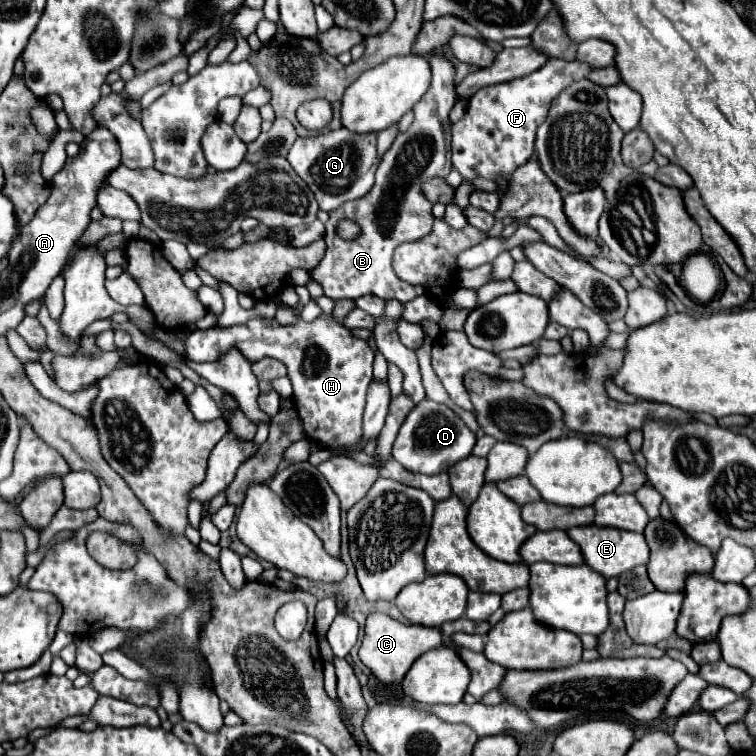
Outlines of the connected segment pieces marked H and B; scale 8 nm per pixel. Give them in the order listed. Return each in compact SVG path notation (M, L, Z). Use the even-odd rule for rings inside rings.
M327 315L319 317L313 323L295 323L295 325L279 325L277 321L255 319L245 325L213 325L205 331L193 331L185 341L187 359L197 363L217 361L227 349L239 349L247 361L259 361L263 357L277 357L287 367L287 377L293 385L293 403L299 419L303 421L303 429L309 441L315 441L327 449L343 449L355 447L363 439L363 409L369 381L373 379L373 349L365 339L355 337L347 327L331 321Z
M431 53L429 57L429 65L433 71L433 81L429 91L421 97L421 101L413 107L415 111L415 121L411 123L411 127L405 133L399 133L399 137L395 139L395 143L389 147L389 151L383 155L379 169L375 173L375 185L371 187L371 191L355 201L347 201L343 203L339 209L329 213L329 221L325 223L325 243L327 243L327 253L325 257L319 261L319 265L315 269L309 271L311 279L317 281L323 287L323 293L331 299L357 299L363 295L375 295L381 297L385 301L389 299L397 299L401 303L411 301L419 295L425 293L425 289L421 285L411 285L403 279L399 279L393 271L393 251L397 249L397 245L405 243L405 241L419 241L425 235L431 233L433 229L433 213L431 207L433 203L427 201L425 193L423 193L423 181L429 181L433 177L441 177L445 179L451 171L451 119L449 119L449 111L453 109L457 97L455 97L455 65L453 61L449 61L447 57L443 57L441 53ZM347 217L347 219L355 219L361 225L361 235L355 241L343 241L337 233L335 227L337 223Z

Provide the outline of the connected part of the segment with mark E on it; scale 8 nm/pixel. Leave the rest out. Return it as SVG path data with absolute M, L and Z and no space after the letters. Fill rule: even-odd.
M587 525L587 527L573 527L567 531L567 535L579 545L585 565L601 573L605 579L619 577L625 571L635 569L637 565L645 565L649 561L649 547L643 535L631 533L631 531L621 531L621 529L601 529L597 525Z

